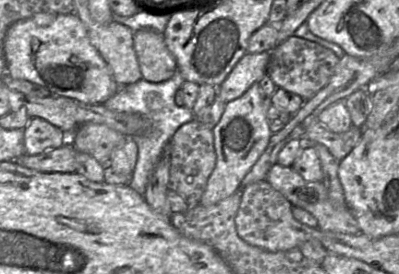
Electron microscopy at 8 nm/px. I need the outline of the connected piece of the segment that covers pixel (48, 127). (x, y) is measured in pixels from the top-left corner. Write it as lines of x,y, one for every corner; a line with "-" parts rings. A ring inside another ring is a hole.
31,118
23,129
25,154
38,155
62,147
67,136
61,129
41,118

